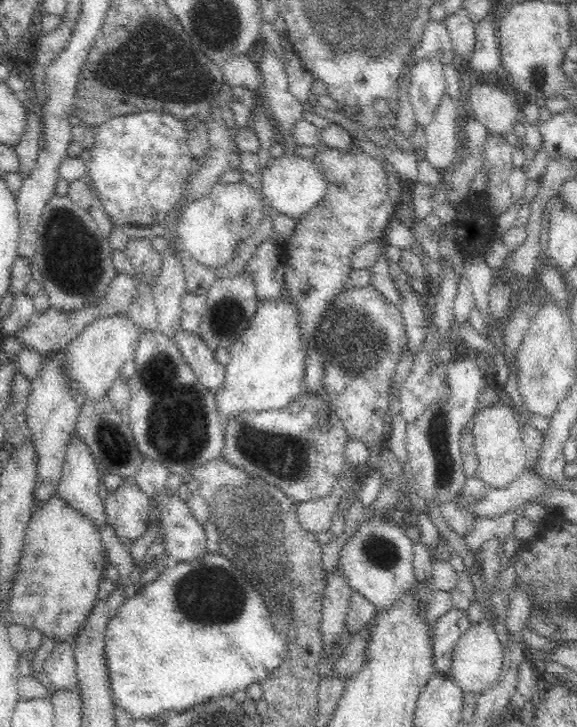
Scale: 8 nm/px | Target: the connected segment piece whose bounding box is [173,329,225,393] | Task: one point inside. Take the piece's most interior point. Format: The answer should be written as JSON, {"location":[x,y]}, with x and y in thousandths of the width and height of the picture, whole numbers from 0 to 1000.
{"location":[352,499]}

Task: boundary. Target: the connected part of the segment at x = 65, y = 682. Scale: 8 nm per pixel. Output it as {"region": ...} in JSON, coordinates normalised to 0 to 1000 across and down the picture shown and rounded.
{"region":[[[101,884],[75,915],[95,952],[128,950],[133,946],[132,911],[123,884]]]}

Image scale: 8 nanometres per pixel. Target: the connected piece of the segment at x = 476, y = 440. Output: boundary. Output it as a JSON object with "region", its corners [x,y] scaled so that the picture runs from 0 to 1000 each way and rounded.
{"region":[[[872,553],[828,564],[820,572],[815,593],[828,633],[825,652],[844,671],[870,674],[912,648],[913,619],[905,607],[905,587],[891,560]]]}

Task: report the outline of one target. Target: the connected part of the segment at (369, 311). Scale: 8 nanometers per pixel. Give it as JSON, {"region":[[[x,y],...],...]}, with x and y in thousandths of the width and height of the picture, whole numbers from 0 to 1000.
{"region":[[[645,391],[596,396],[562,429],[562,437],[555,440],[544,458],[544,470],[560,503],[560,539],[579,554],[603,602],[624,605],[638,618],[650,622],[660,611],[666,611],[674,597],[676,534],[679,534],[679,524],[686,506],[693,501],[697,484],[709,479],[704,444],[700,444],[695,428],[688,421],[672,415]]]}

